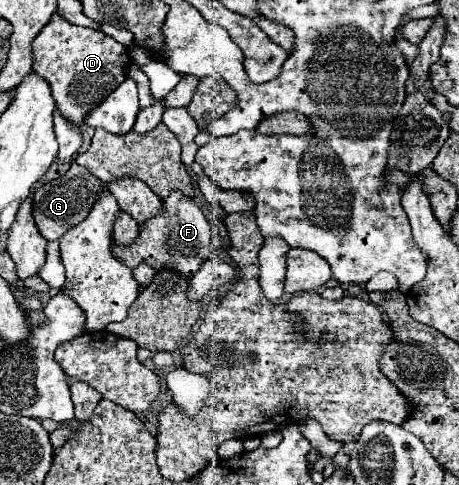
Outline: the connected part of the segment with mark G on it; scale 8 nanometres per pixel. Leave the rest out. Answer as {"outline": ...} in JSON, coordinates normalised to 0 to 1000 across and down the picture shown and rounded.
{"outline":[[[166,334],[153,338],[153,351],[139,363],[100,379],[83,379],[70,396],[70,445],[87,482],[100,495],[126,495],[148,470],[174,462],[196,441],[196,425],[205,421],[205,412],[214,412],[222,396],[227,379]]]}

